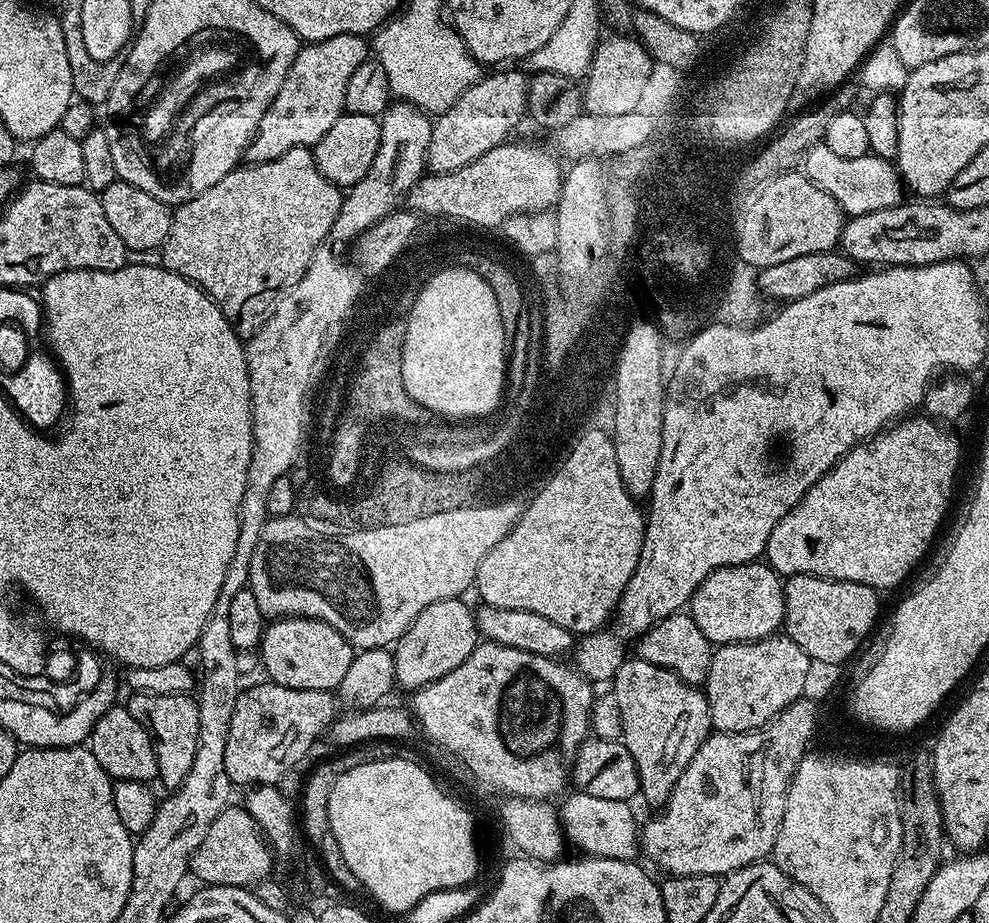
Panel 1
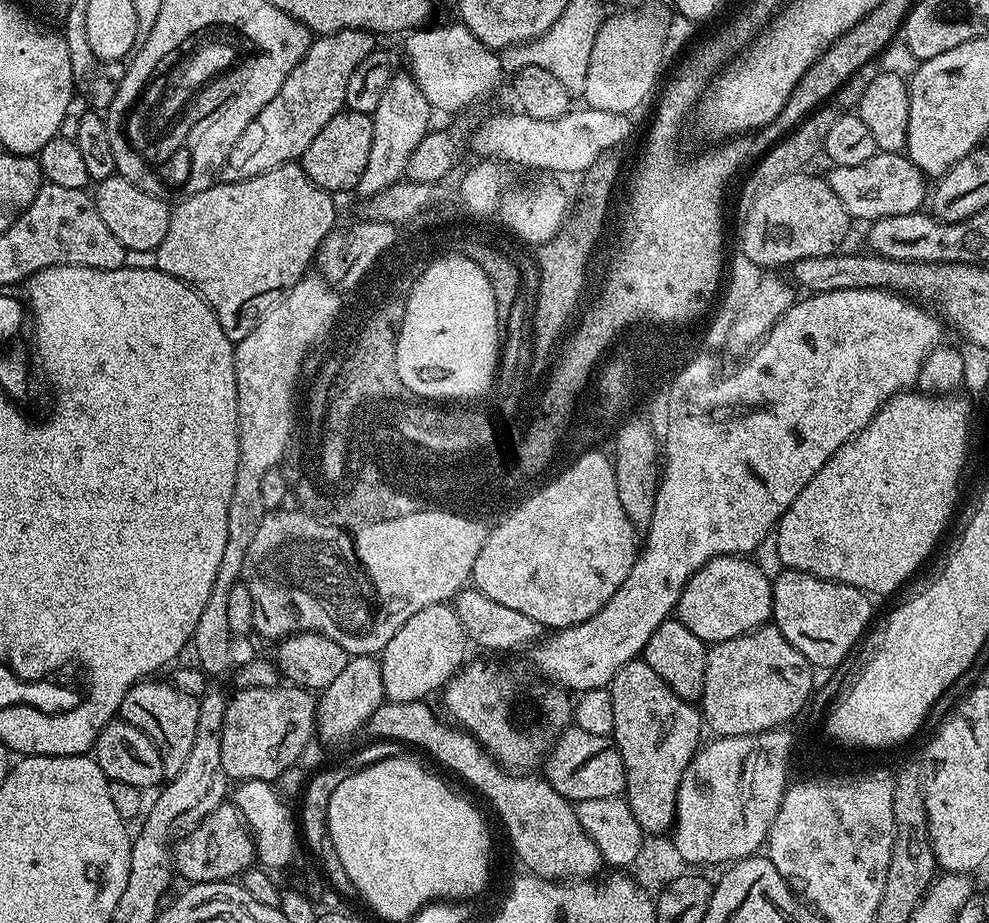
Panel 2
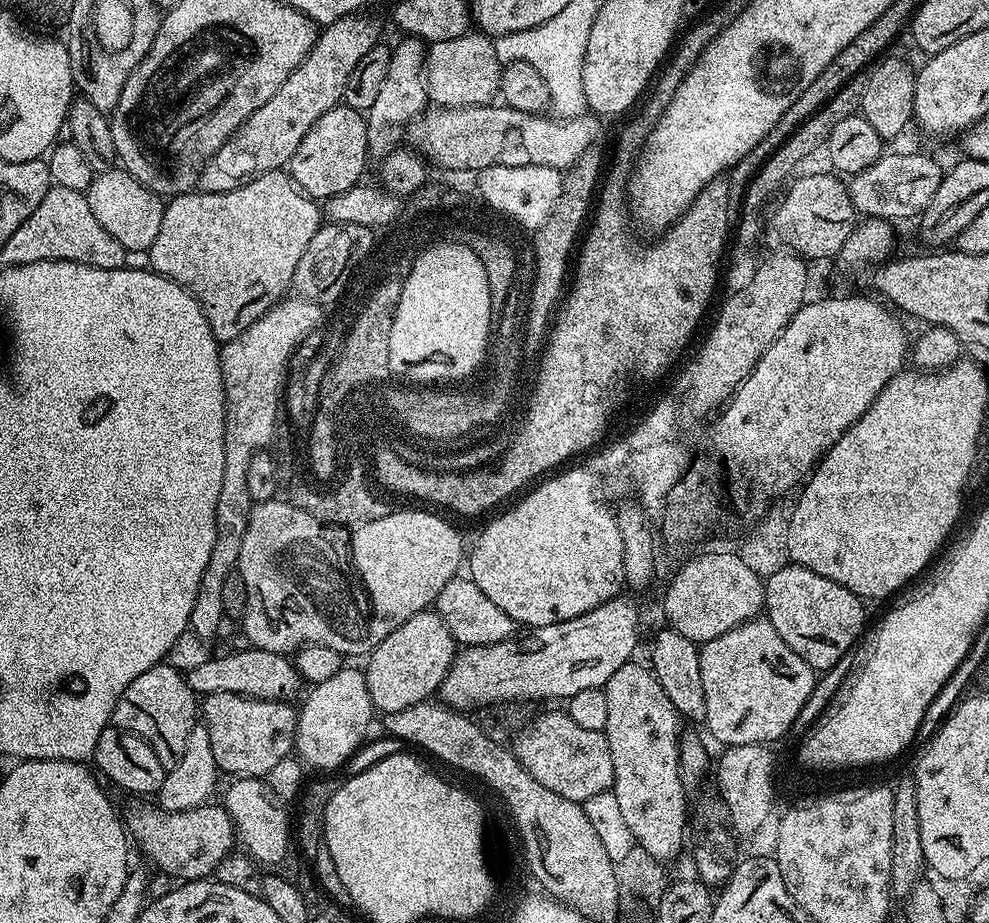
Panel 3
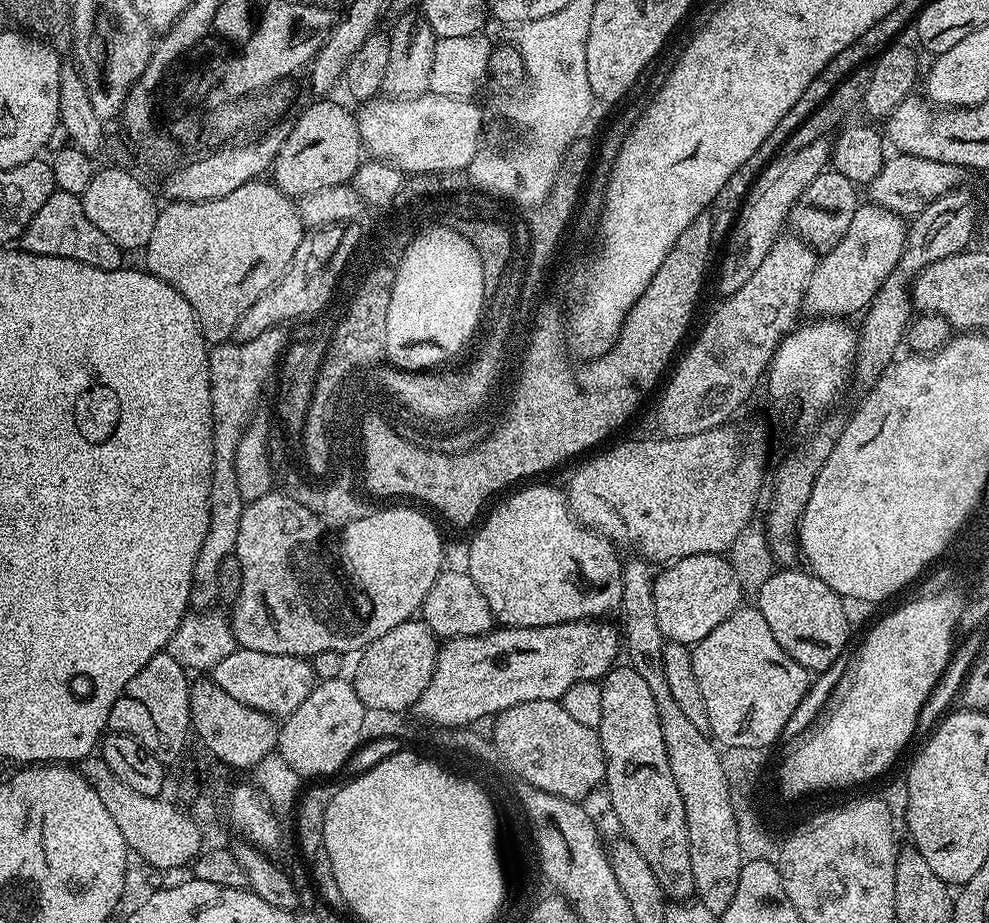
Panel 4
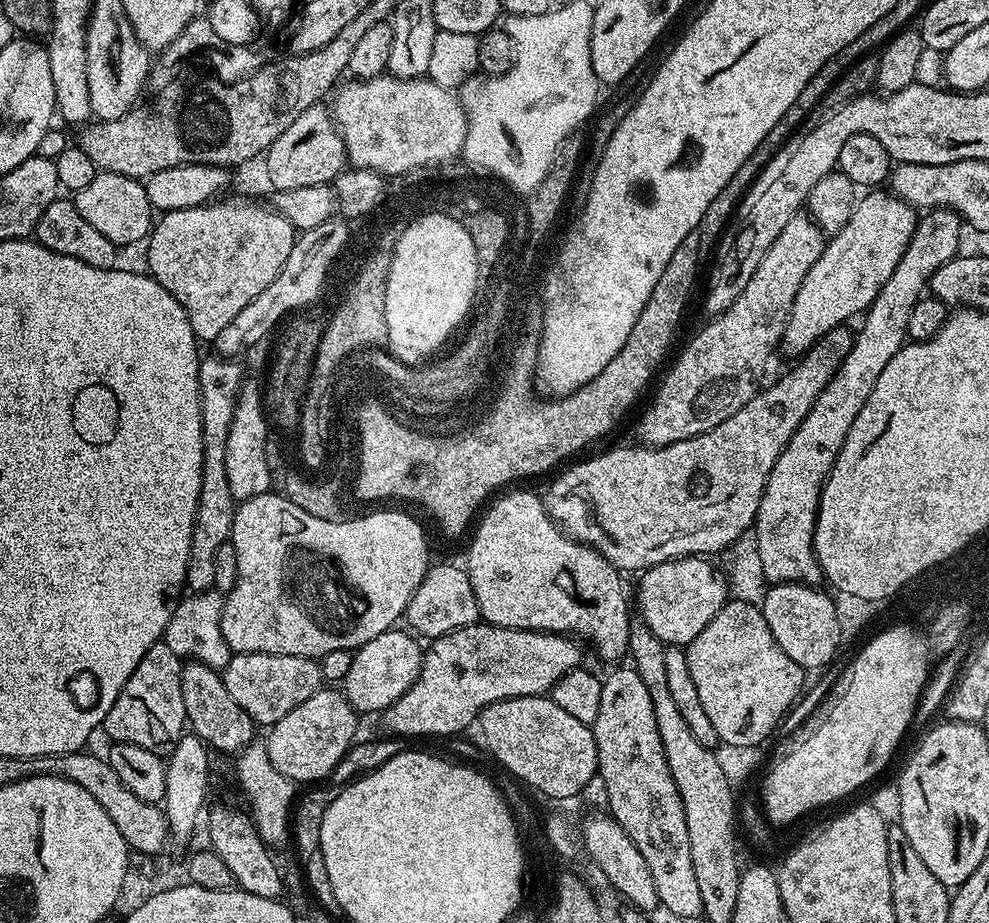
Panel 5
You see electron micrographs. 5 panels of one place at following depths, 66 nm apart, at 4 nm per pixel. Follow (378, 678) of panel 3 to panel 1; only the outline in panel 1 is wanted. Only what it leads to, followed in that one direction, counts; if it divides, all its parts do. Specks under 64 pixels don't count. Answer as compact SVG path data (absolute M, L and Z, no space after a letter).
M463 599L443 600L426 606L414 618L414 622L400 635L394 645L392 657L396 671L396 683L402 689L415 690L430 682L438 682L450 670L462 666L478 643L476 614L464 605Z

